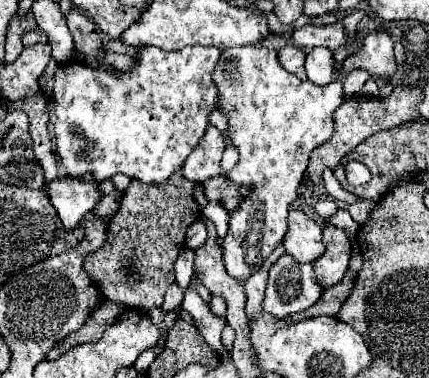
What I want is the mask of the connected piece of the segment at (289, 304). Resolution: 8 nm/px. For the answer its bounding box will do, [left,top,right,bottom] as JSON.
[263,254,323,318]

